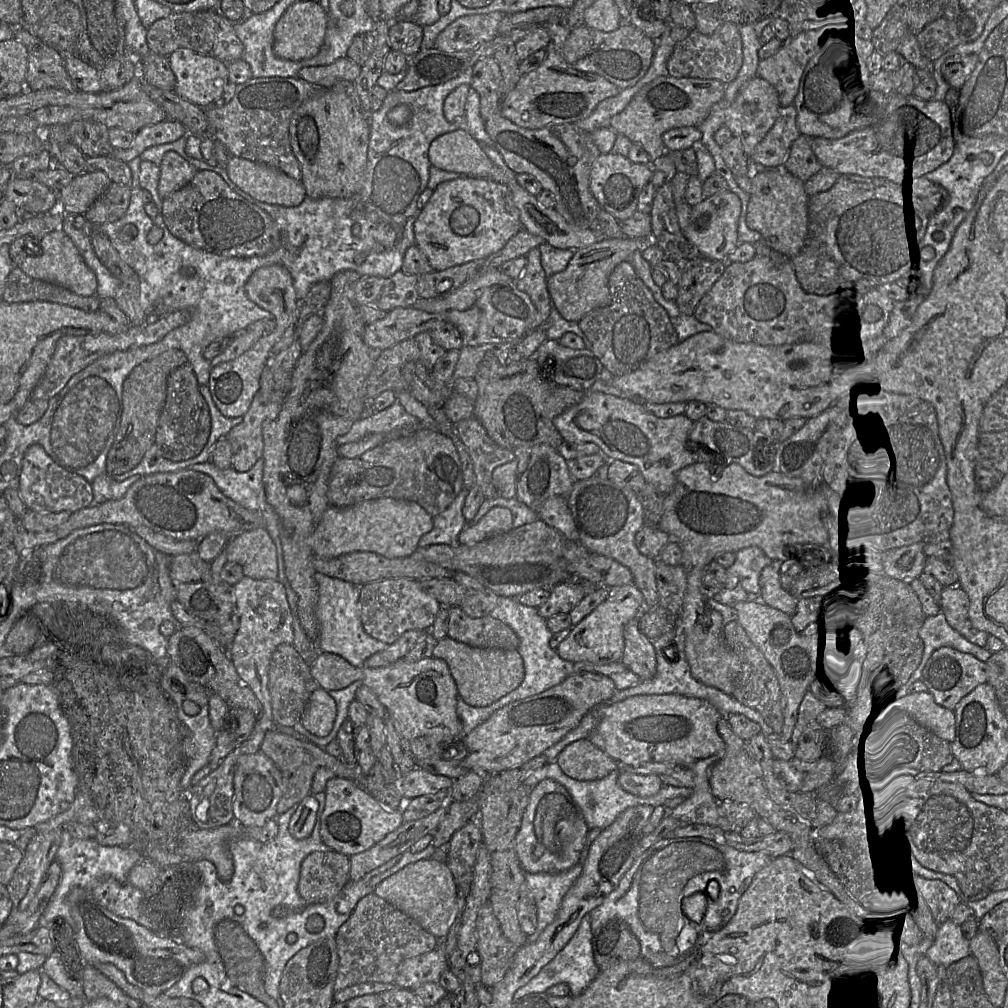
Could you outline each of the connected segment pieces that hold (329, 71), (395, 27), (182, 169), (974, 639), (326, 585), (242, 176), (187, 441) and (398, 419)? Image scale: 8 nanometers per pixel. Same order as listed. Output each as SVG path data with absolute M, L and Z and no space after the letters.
M344 57L329 65L304 67L299 71L297 77L312 85L328 89L339 82L354 82L361 69L362 66Z
M397 20L390 24L389 45L392 50L399 51L411 58L421 50L423 26L407 20Z
M168 151L160 165L158 192L161 200L189 183L199 171L174 151Z
M959 585L947 586L943 588L939 606L940 612L945 615L947 623L954 630L965 637L969 642L974 643L982 648L986 647L989 634L974 628L971 624L968 615L970 600L967 593Z
M318 572L314 577L318 586L316 617L320 626L319 651L336 654L354 667L363 667L366 659L385 650L389 645L371 637L364 630L359 602L359 586Z
M232 156L225 170L237 187L264 203L296 207L307 197L301 181L264 163Z
M188 362L172 370L167 378L166 399L156 428L155 444L160 454L168 460L184 461L193 458L207 443L211 431L211 417L199 386Z
M399 402L393 403L390 407L376 413L362 416L356 421L350 430L339 436L337 445L356 442L370 434L389 434L400 428L418 425L419 420L408 414Z

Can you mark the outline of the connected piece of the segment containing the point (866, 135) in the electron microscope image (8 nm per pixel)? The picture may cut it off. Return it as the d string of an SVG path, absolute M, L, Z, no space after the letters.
M895 92L887 93L884 109L868 126L838 139L817 137L812 143L812 149L823 167L840 175L882 178L892 184L908 184L914 179L925 177L951 158L954 147L951 114L944 100L922 100L913 94L901 95Z

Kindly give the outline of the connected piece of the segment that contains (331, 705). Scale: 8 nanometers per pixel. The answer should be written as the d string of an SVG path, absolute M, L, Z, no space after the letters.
M319 687L312 692L300 723L312 734L325 737L331 732L336 716L335 700Z

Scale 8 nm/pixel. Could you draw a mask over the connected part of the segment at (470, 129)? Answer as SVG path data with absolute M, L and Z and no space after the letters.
M471 89L468 95L464 115L449 124L454 124L454 131L466 131L481 145L493 146L493 141L486 132L484 121L481 118L480 96L474 89Z

